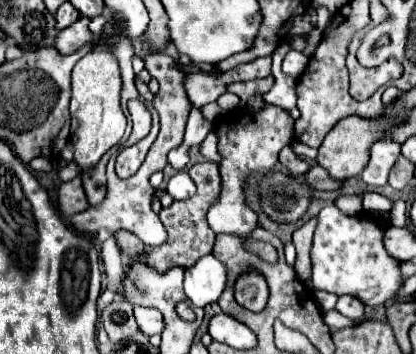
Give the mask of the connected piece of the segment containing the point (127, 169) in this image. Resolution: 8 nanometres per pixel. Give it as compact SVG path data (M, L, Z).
M147 104L147 108L153 114L153 128L151 128L151 132L143 140L139 140L137 144L121 150L121 154L117 156L117 174L121 178L127 178L127 176L131 176L131 174L135 174L139 170L139 166L145 160L145 154L147 154L149 147L158 135L159 115L155 112L155 108L151 104Z

